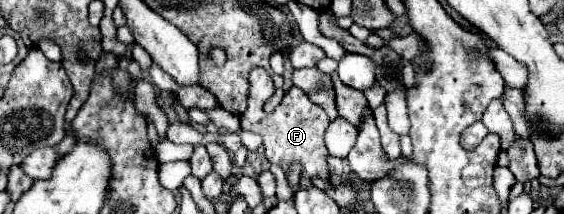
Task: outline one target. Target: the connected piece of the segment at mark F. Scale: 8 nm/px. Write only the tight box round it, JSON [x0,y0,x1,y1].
[241,85,329,189]

